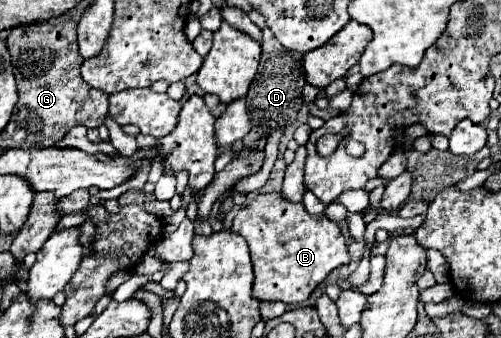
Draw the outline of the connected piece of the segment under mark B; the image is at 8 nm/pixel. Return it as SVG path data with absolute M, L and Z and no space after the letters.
M279 193L259 195L249 205L241 207L231 229L245 237L249 245L255 271L253 297L259 301L299 305L309 299L333 269L349 265L351 261L337 223L329 221L325 215L307 215L303 203L289 203Z

